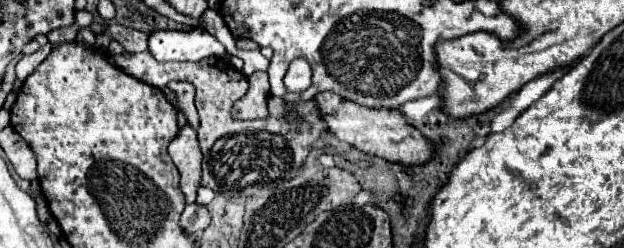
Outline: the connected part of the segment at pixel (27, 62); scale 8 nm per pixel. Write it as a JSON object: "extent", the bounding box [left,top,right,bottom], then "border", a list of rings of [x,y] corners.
{"extent":[16,45,52,81],"border":[[[44,45],[36,53],[32,53],[32,55],[22,55],[22,59],[16,65],[16,75],[20,77],[20,81],[24,81],[30,73],[36,71],[36,67],[50,55],[50,49],[52,49],[50,45]]]}

